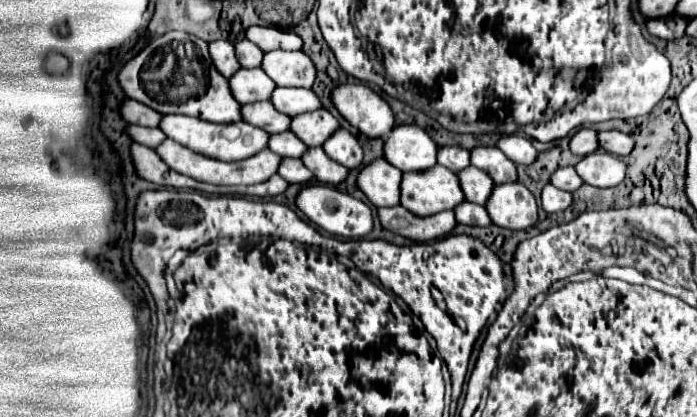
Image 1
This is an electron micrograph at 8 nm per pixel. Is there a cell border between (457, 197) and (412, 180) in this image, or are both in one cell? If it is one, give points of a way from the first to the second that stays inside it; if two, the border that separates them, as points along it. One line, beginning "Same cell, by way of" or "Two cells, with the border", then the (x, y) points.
Same cell, by way of (435, 185)

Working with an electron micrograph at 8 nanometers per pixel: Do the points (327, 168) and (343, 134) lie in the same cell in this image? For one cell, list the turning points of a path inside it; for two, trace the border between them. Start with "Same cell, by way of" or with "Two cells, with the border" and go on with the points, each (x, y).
Two cells, with the border (322, 147), (323, 151), (333, 161), (344, 165), (348, 170)

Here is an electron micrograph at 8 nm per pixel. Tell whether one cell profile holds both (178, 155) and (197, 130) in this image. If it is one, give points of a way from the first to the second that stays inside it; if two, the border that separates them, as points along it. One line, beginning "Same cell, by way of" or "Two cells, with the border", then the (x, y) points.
Two cells, with the border (168, 138), (180, 143), (183, 147), (188, 147), (195, 153), (224, 162), (242, 161), (268, 148)

